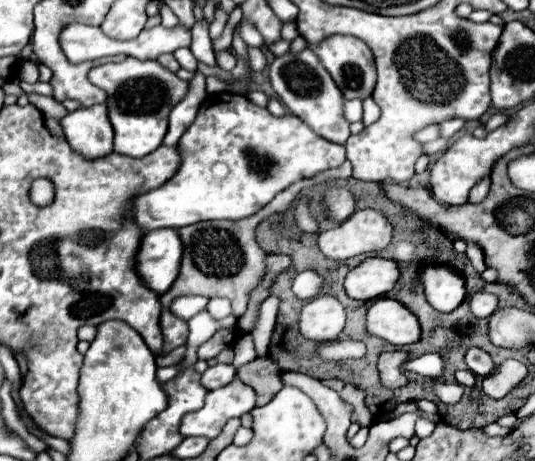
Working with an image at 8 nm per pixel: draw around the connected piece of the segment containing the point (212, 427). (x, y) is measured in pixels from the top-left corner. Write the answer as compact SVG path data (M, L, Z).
M234 380L228 386L208 392L204 408L198 412L190 412L182 418L180 434L184 438L186 436L216 438L230 418L250 412L254 404L256 404L254 390L240 380Z

